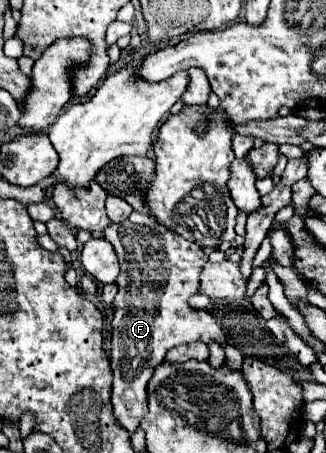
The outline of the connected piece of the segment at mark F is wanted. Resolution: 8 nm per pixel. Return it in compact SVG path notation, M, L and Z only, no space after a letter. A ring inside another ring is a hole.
M130 221L110 223L102 233L120 259L120 275L116 279L118 293L112 303L112 409L116 421L132 435L148 411L146 383L154 367L162 363L166 351L192 341L222 343L224 333L210 311L188 305L188 299L198 293L198 275L208 259L198 243Z

